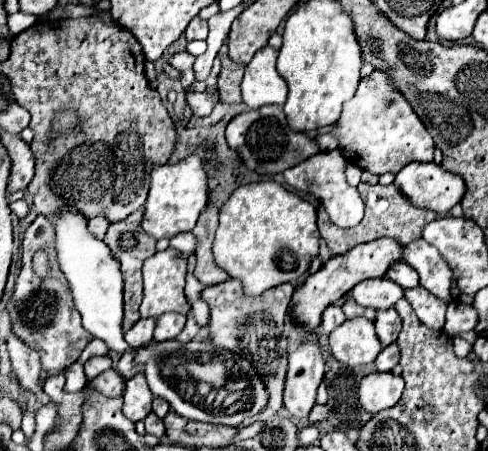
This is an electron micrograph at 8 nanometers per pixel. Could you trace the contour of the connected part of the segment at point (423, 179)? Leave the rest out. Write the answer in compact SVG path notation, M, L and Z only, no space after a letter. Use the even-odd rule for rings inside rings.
M410 163L410 165L406 165L404 169L400 169L396 173L394 187L398 191L402 191L414 207L432 209L438 215L446 215L464 197L464 179L456 173L446 171L444 167L440 167L436 163Z

